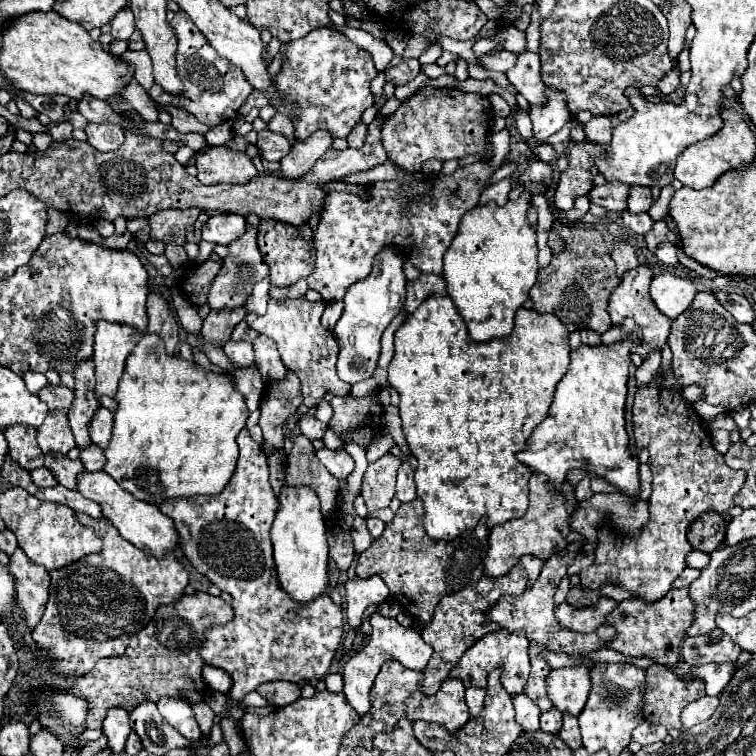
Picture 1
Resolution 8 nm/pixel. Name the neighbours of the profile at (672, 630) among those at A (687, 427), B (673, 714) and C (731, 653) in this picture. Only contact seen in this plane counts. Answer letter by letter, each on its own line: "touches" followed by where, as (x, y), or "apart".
A: touches (651, 601)
B: touches (661, 664)
C: touches (680, 649)

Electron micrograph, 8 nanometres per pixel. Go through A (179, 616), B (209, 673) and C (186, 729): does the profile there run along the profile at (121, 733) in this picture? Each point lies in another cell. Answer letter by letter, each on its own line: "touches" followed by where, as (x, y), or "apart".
A: touches (110, 709)
B: apart
C: apart

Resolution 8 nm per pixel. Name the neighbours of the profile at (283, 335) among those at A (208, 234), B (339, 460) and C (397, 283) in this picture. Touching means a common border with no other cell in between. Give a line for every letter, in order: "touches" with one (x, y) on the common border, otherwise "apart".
A: apart
B: apart
C: touches (336, 360)

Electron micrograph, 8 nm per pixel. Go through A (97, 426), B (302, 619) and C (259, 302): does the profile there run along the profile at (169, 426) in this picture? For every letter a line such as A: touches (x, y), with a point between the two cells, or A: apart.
A: touches (110, 433)
B: touches (223, 488)
C: apart

